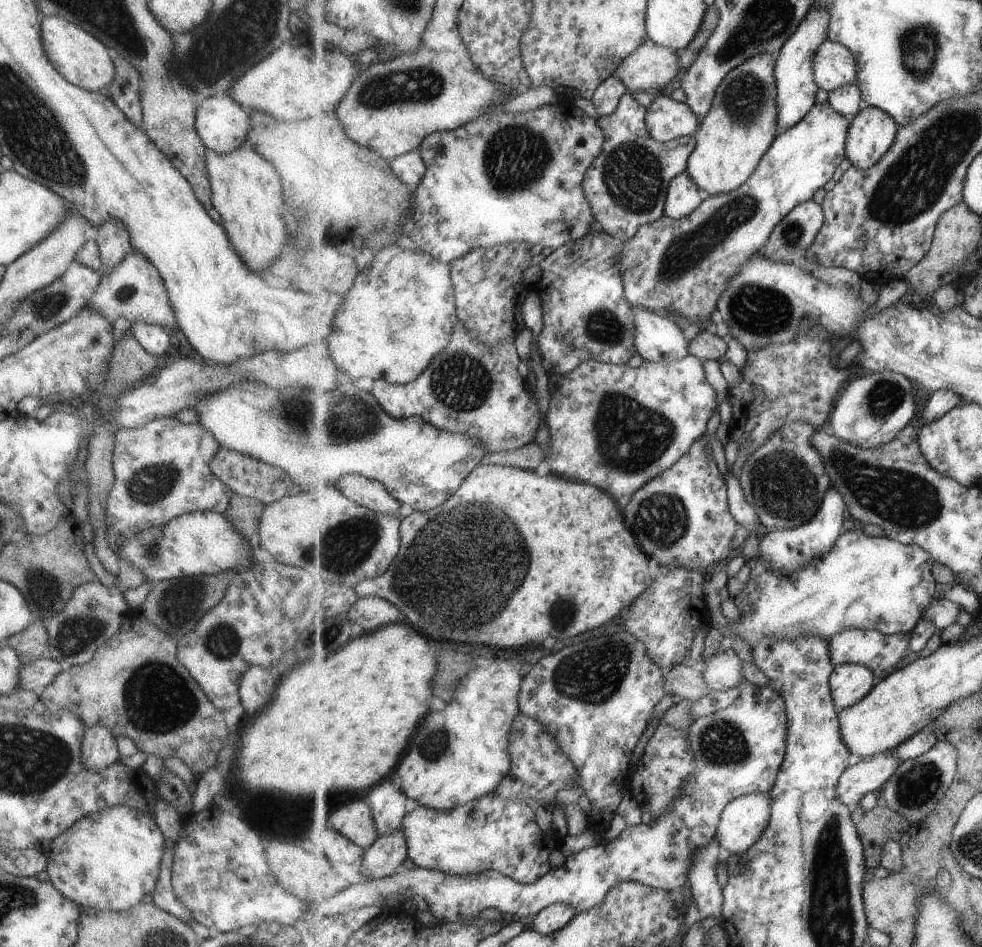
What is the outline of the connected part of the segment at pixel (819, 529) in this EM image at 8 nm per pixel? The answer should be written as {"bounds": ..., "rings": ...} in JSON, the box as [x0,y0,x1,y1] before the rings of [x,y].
{"bounds":[759,485,848,571],"rings":[[[831,485],[823,499],[819,512],[809,521],[793,529],[776,530],[759,537],[759,555],[769,559],[776,569],[795,571],[807,566],[814,558],[827,554],[838,538],[843,534],[845,510],[848,510],[846,498],[835,486]]]}

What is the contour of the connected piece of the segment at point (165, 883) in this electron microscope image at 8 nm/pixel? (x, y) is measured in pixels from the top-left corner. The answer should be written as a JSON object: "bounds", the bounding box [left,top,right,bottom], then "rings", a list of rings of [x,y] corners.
{"bounds":[150,837,193,923],"rings":[[[164,837],[164,845],[160,863],[158,866],[158,877],[154,884],[153,890],[150,892],[152,903],[163,909],[166,913],[176,916],[184,923],[187,920],[193,921],[190,918],[190,913],[183,905],[175,898],[170,885],[170,864],[172,861],[172,844]]]}

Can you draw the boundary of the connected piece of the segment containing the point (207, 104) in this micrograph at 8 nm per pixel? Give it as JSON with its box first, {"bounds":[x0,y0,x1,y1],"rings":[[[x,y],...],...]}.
{"bounds":[194,95,250,154],"rings":[[[221,95],[199,102],[194,129],[206,149],[223,154],[230,153],[246,142],[250,118],[245,108],[227,95]]]}

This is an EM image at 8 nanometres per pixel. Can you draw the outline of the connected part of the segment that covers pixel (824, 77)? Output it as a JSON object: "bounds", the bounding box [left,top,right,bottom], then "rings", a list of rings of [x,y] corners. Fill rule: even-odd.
{"bounds":[814,41,860,92],"rings":[[[825,41],[814,60],[814,77],[820,89],[829,92],[856,83],[860,66],[855,53],[843,43]]]}

